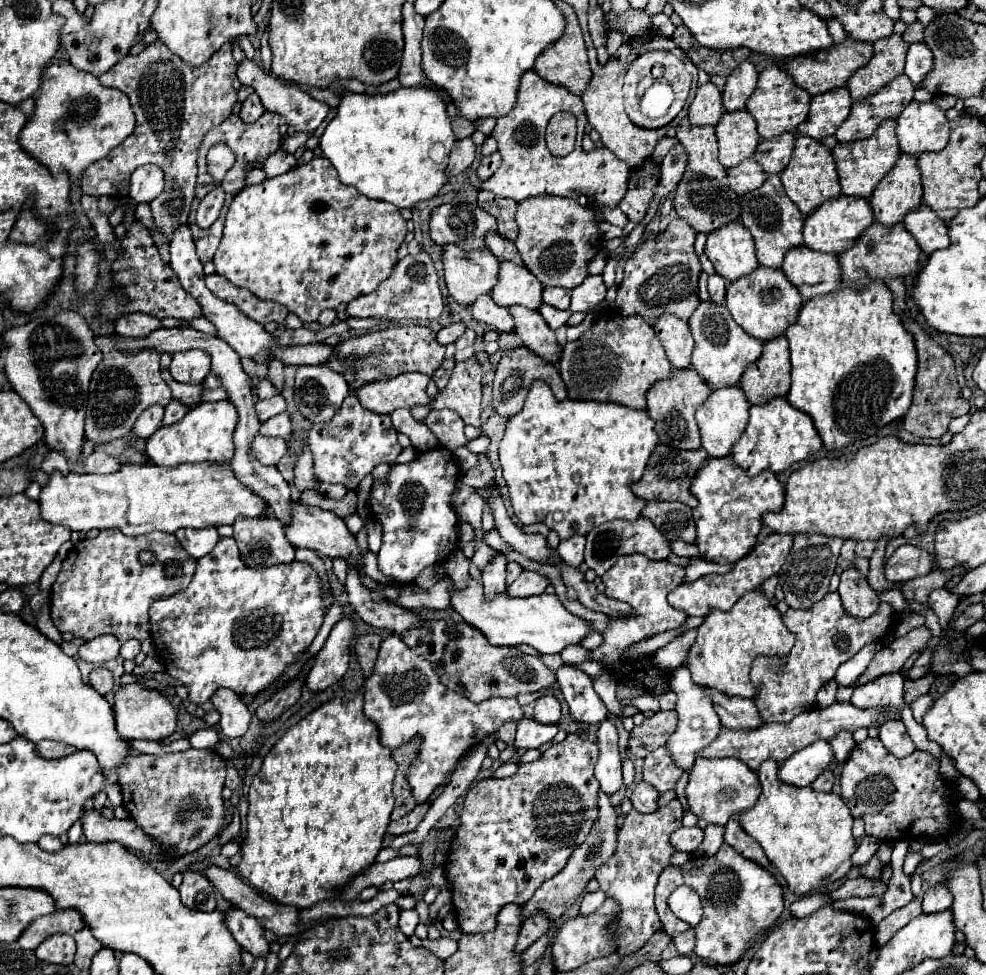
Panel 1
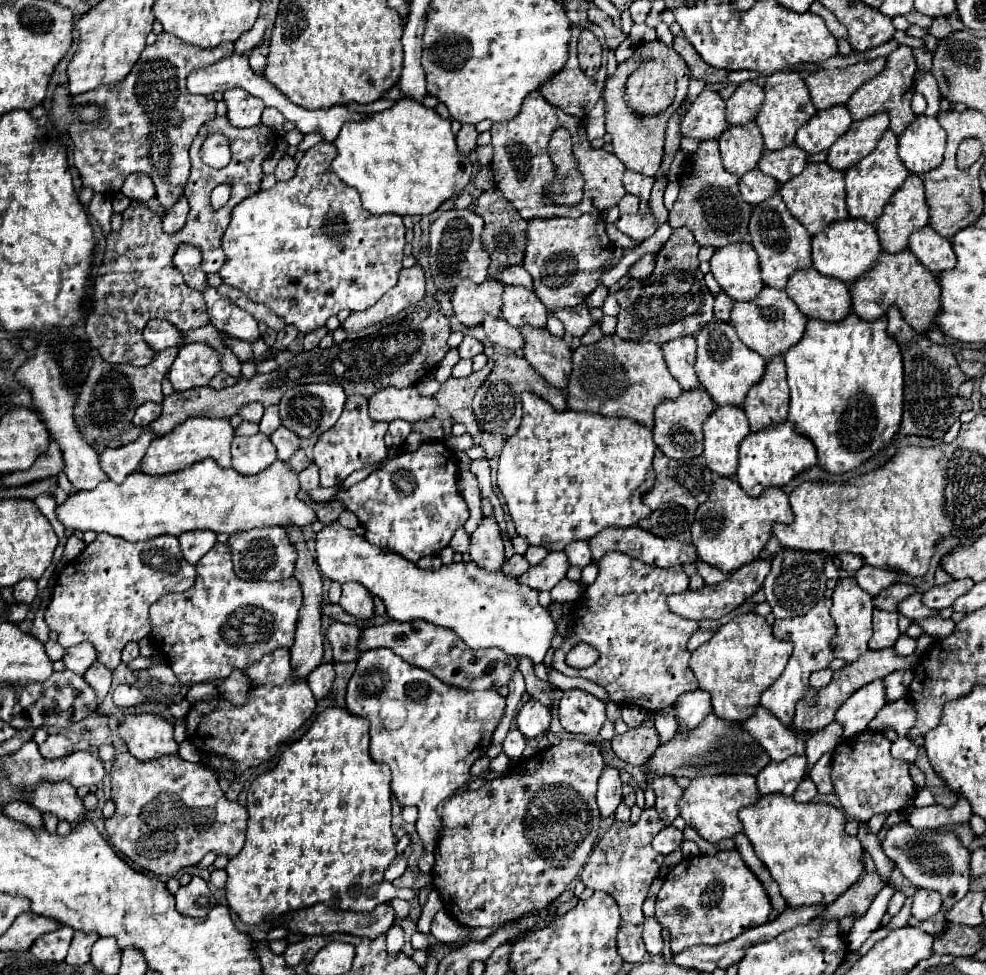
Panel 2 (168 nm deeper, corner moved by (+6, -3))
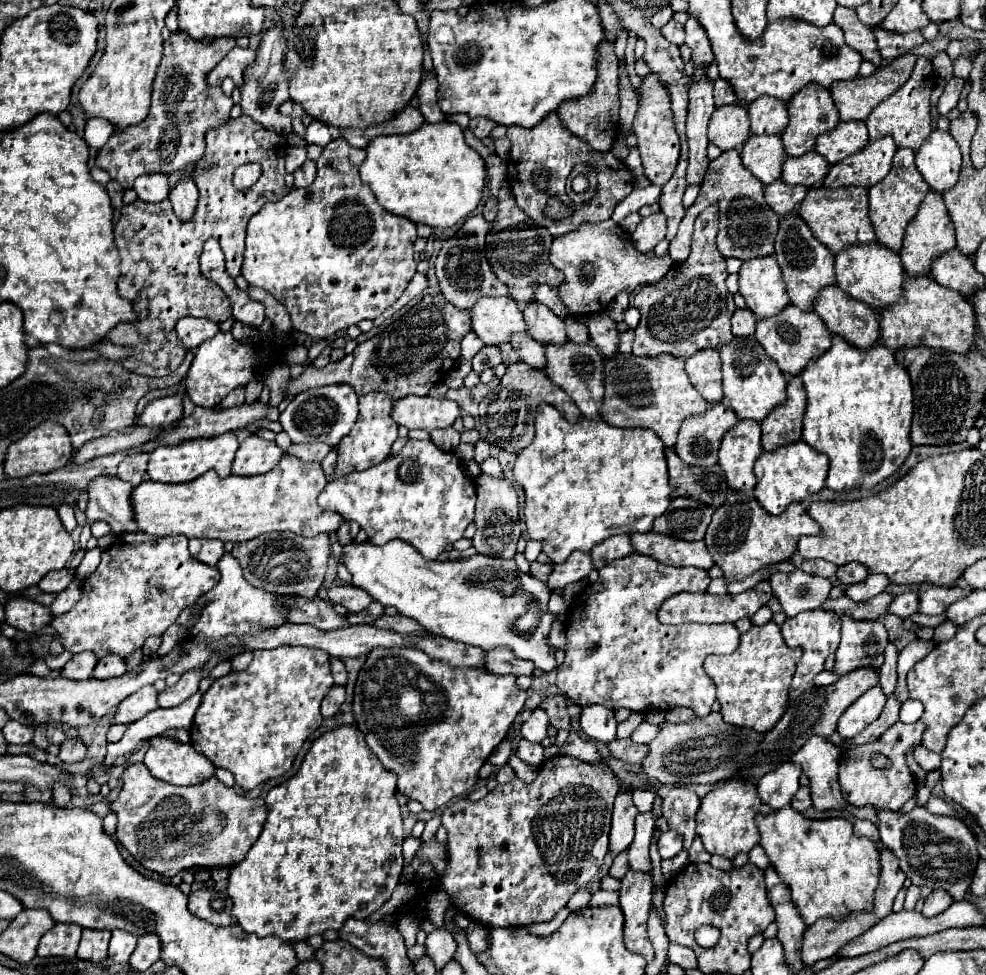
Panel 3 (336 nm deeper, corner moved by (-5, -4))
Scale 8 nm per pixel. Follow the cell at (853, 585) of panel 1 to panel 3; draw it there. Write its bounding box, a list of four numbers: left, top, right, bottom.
[834,615,888,675]

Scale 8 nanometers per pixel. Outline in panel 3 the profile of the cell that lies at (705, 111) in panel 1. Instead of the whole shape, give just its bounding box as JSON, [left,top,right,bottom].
[708,105,750,151]

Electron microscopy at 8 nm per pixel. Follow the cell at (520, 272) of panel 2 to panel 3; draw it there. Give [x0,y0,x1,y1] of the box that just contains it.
[534,285,568,319]

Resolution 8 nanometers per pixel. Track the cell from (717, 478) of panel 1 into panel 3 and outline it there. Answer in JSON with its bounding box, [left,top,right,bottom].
[704,491,820,593]

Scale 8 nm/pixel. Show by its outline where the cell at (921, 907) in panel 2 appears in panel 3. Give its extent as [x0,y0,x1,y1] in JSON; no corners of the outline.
[922,889,954,917]

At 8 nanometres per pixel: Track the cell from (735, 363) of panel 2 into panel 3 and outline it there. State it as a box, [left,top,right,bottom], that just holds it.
[718,337,786,421]

